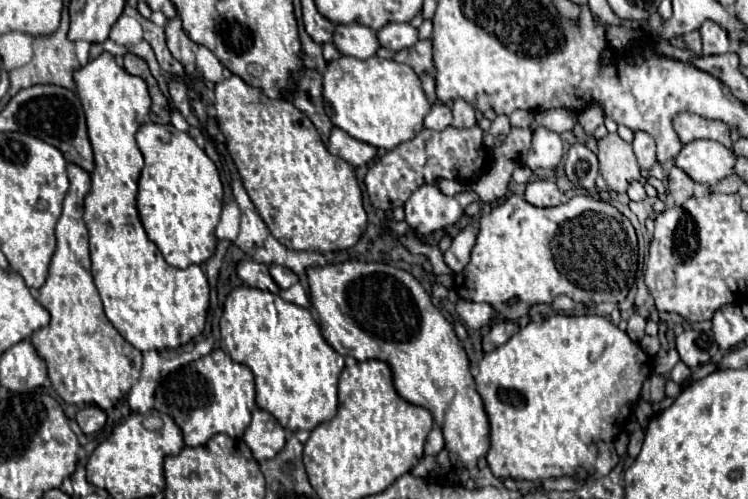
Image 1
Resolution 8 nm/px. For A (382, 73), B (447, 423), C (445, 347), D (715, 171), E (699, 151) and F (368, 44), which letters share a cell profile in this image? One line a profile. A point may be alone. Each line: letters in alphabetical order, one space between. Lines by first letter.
A
B C
D E
F

